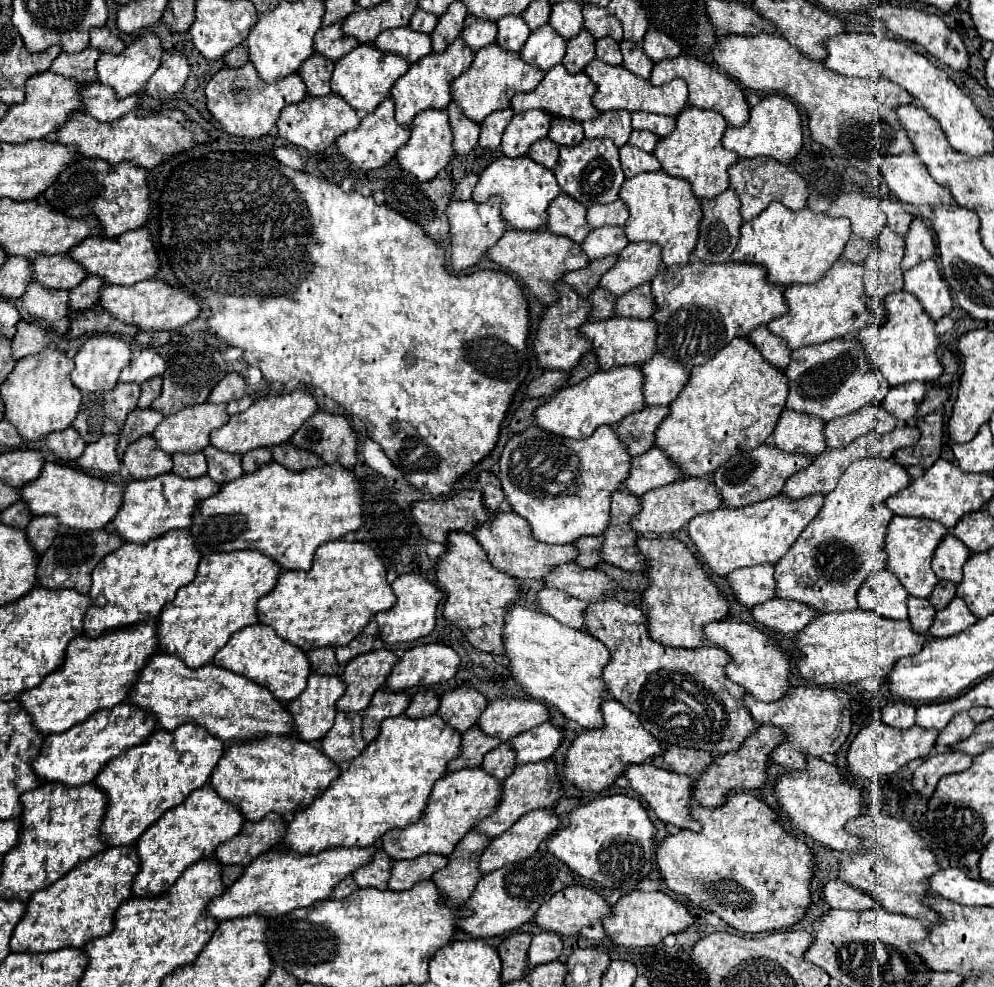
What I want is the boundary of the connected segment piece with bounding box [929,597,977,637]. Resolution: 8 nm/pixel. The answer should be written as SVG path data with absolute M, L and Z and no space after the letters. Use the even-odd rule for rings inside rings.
M955 597L947 609L937 613L929 633L933 637L953 637L975 623L977 623L977 617L969 613L969 607L965 605L965 601L961 601L961 597Z

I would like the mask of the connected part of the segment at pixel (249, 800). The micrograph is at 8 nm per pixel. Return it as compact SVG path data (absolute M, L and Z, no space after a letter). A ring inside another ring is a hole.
M267 735L245 743L231 743L211 775L211 785L225 801L237 805L245 819L259 821L271 811L291 815L301 807L309 807L339 775L341 767L309 743L297 737Z

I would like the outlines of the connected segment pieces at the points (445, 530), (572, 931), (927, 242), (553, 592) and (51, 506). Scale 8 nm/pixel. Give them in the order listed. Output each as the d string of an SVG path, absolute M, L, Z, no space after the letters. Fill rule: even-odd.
M461 491L459 495L447 497L445 501L417 501L417 503L413 503L411 513L421 529L421 535L429 541L439 541L439 543L445 543L449 533L453 533L453 531L471 533L473 525L481 525L481 521L489 521L489 517L491 517L491 513L487 511L487 507L483 503L481 491Z
M571 885L553 895L535 915L535 923L563 937L575 937L583 927L591 927L611 915L611 905L593 889Z
M915 219L905 235L905 257L903 257L903 271L915 267L917 263L931 259L935 255L935 235L933 229L923 221Z
M541 589L537 595L539 601L539 609L543 609L547 615L555 617L559 623L585 631L585 609L589 607L587 601L579 601L575 597L571 597L565 591L559 589Z
M45 463L41 477L21 489L21 499L35 515L53 515L71 529L105 529L121 507L123 487L101 477L91 477L79 469L61 463Z

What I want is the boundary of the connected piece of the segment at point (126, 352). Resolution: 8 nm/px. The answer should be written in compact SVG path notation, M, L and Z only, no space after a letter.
M115 335L89 337L75 355L75 371L71 373L71 381L83 393L111 391L119 381L119 373L129 365L129 361L131 361L131 343L129 341L115 337Z

